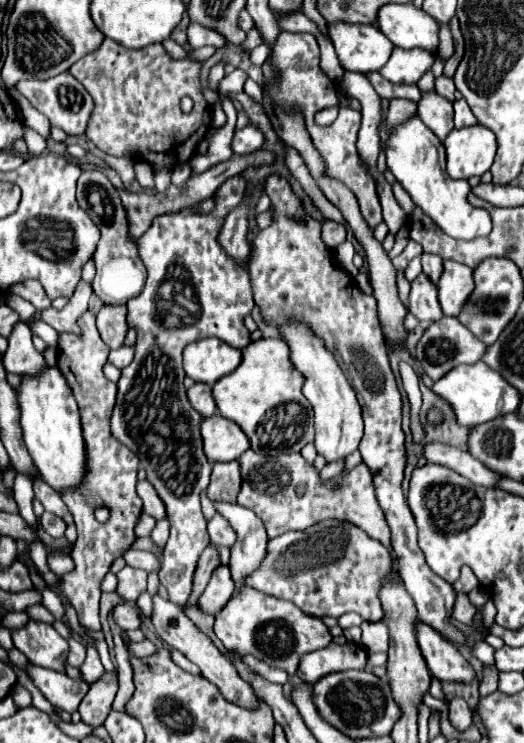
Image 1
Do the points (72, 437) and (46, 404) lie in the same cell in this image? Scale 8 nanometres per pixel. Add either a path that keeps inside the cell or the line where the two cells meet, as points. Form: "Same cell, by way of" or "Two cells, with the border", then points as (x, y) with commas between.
Same cell, by way of (70, 438)

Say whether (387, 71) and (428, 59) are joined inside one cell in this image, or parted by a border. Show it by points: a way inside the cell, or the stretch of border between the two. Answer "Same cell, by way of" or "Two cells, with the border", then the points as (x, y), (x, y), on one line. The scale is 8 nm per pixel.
Same cell, by way of (395, 72)

